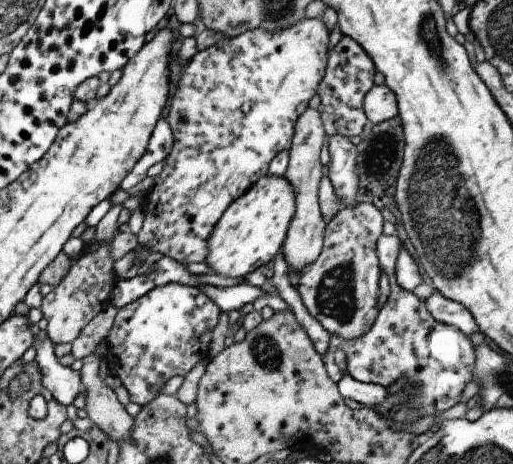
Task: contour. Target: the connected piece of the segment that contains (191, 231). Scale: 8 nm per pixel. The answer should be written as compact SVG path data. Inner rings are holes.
M320 17L314 19L300 19L290 27L281 28L280 31L272 31L264 27L256 27L252 31L244 31L237 37L223 37L216 41L212 47L204 51L197 51L192 56L181 71L178 85L172 93L172 97L168 101L170 108L166 113L166 123L172 131L172 149L164 161L164 166L159 175L152 178L154 185L148 190L147 198L141 205L144 214L144 225L136 233L137 243L146 245L150 252L160 253L160 255L170 257L177 263L190 265L190 263L201 263L206 259L206 239L208 233L212 231L212 227L216 221L220 219L220 215L224 214L224 209L232 204L238 197L241 197L260 177L264 177L267 173L270 161L280 153L280 151L289 151L294 134L295 121L300 117L300 113L308 106L309 99L316 94L318 83L322 80L327 63L329 31L324 26Z

